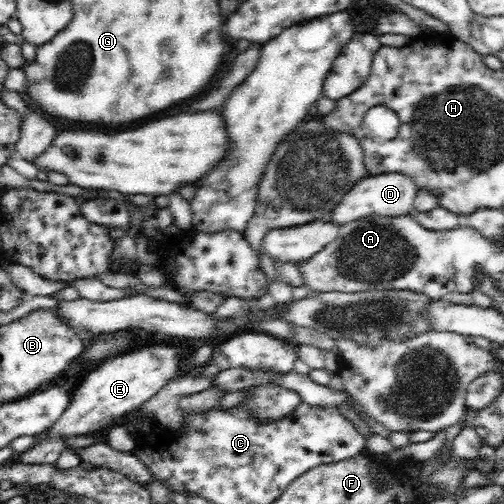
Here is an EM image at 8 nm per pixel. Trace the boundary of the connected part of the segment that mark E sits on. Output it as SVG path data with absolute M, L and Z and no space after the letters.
M166 342L131 347L120 355L102 361L102 364L88 372L80 385L74 389L72 400L64 414L59 417L58 423L48 433L40 435L43 436L43 442L26 453L15 456L14 460L28 465L54 465L67 448L64 443L66 434L83 436L90 432L105 432L113 426L115 418L136 410L158 394L160 389L180 372L180 362L180 346Z

